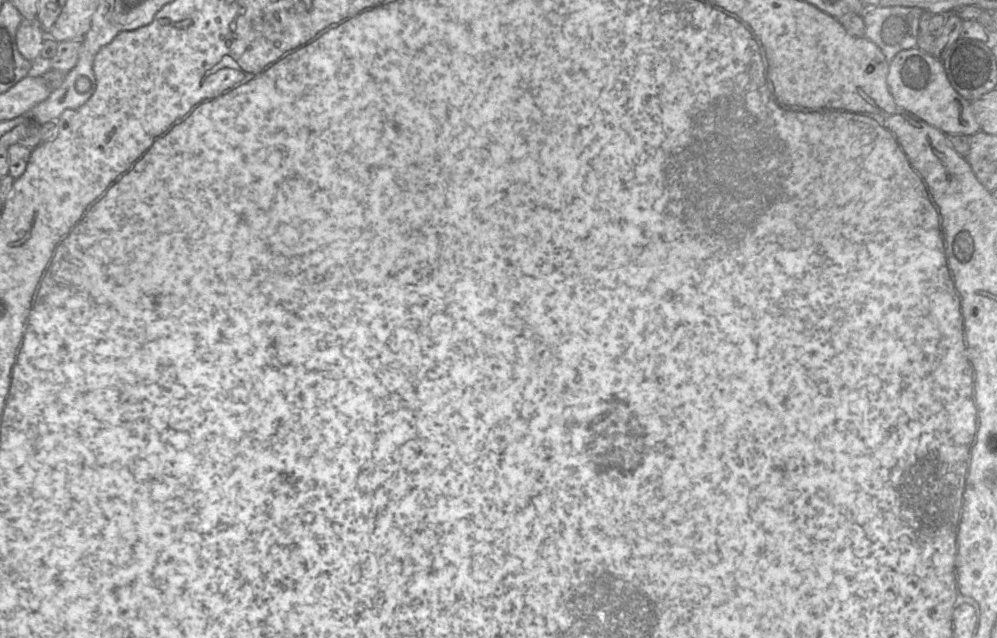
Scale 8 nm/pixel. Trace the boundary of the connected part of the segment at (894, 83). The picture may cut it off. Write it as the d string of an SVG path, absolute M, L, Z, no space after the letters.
M915 47L900 51L889 63L889 90L898 106L913 113L945 134L972 136L980 131L971 101L958 94L951 86L942 60Z

